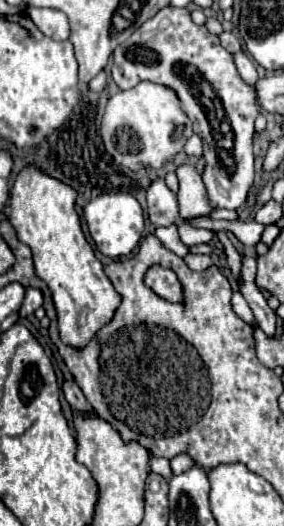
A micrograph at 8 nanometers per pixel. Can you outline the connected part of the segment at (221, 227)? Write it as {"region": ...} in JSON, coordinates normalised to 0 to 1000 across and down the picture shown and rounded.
{"region":[[[690,413],[662,420],[676,432],[711,432],[739,439],[817,439],[859,466],[901,466],[923,451],[930,428],[901,420],[746,420],[725,413]]]}

